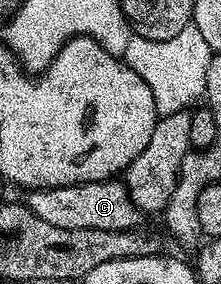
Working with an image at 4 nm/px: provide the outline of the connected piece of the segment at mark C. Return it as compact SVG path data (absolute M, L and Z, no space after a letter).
M118 179L91 180L88 184L70 184L60 188L37 188L26 193L25 203L37 218L49 222L53 226L61 226L61 230L129 230L140 227L141 213L139 207L131 201L131 195Z

